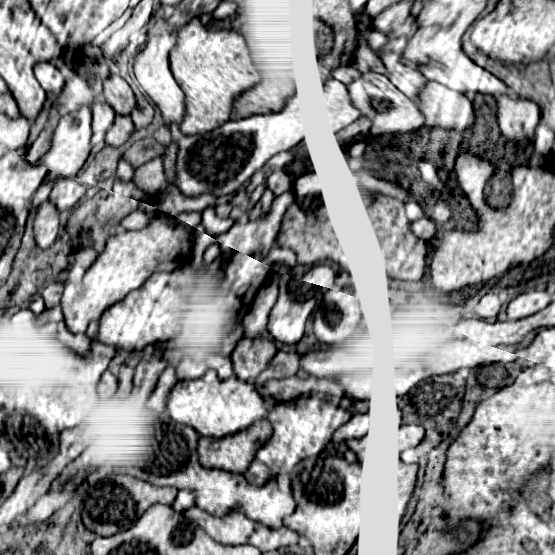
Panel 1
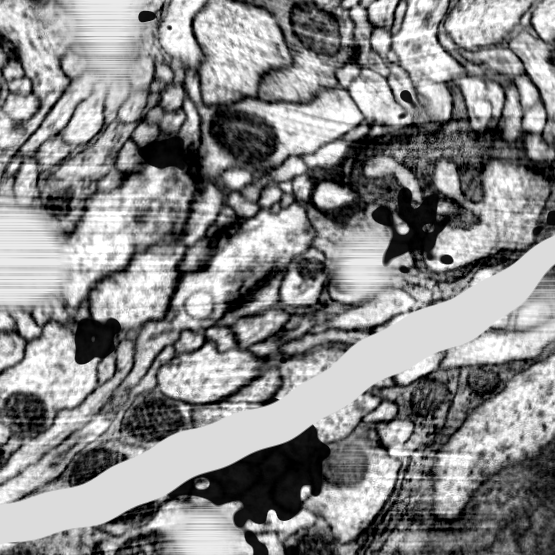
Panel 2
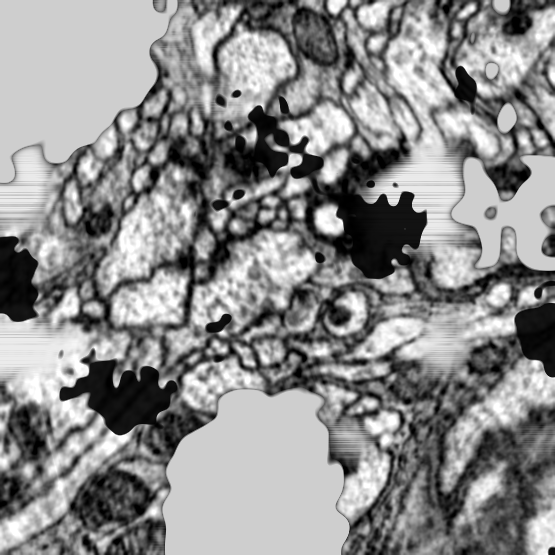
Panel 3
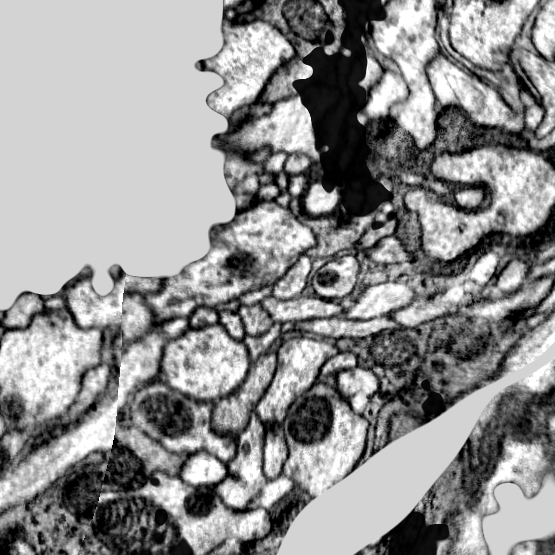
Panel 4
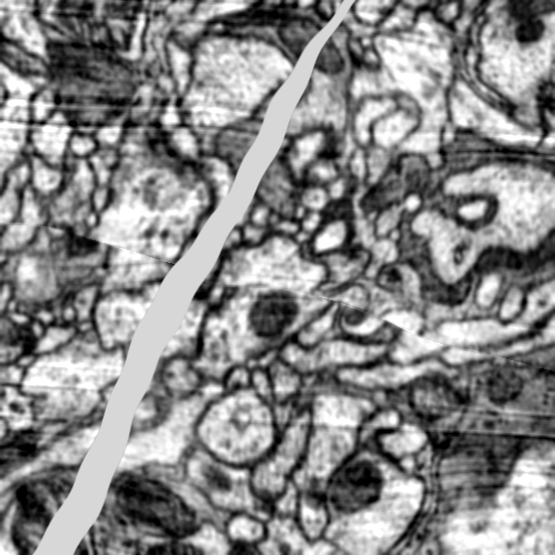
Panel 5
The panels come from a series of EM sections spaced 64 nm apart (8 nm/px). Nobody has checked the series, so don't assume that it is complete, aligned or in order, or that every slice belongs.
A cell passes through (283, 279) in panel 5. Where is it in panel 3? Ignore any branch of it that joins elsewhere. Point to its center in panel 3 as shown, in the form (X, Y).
(255, 278)

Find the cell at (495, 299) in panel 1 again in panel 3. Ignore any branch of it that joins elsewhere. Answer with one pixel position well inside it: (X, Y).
(502, 291)

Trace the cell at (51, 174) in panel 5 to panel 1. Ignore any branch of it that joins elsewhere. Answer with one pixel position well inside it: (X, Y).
(65, 193)

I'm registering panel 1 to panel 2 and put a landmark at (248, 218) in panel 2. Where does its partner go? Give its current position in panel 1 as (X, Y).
(223, 234)

